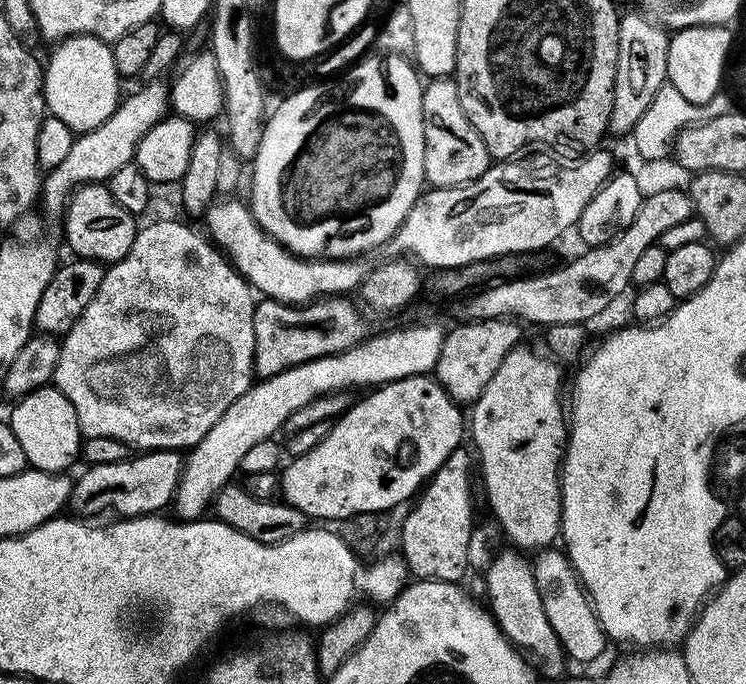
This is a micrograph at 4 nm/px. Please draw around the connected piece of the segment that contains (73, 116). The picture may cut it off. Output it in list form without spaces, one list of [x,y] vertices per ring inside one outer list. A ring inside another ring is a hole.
[[[69,36],[68,39],[59,41],[53,48],[56,49],[53,50],[52,57],[46,60],[44,70],[44,103],[47,111],[62,122],[66,122],[66,126],[70,126],[76,134],[102,126],[102,122],[106,122],[106,118],[114,114],[117,104],[122,99],[122,91],[120,92],[122,77],[114,66],[111,43],[99,40],[97,36]]]

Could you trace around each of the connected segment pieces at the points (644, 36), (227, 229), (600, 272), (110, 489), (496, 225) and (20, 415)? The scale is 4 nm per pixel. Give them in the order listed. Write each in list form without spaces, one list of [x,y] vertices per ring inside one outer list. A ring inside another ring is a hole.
[[[639,11],[624,12],[618,30],[618,66],[614,78],[614,102],[610,106],[609,129],[614,133],[631,133],[642,114],[649,109],[654,96],[668,78],[666,54],[669,33]]]
[[[220,198],[209,206],[206,232],[212,243],[232,261],[232,267],[261,297],[280,300],[284,304],[306,304],[326,296],[352,294],[359,289],[366,275],[363,259],[326,260],[295,256],[260,228],[245,201],[243,204],[234,199]]]
[[[660,188],[649,196],[647,193],[641,199],[638,214],[634,214],[634,222],[630,222],[630,226],[626,226],[626,230],[619,232],[608,244],[589,247],[577,260],[572,260],[553,272],[544,272],[541,276],[524,276],[521,280],[508,278],[481,287],[481,292],[468,304],[469,317],[472,320],[515,318],[525,325],[587,325],[588,320],[594,319],[599,312],[606,311],[630,288],[638,257],[650,245],[660,241],[670,226],[678,226],[681,222],[693,219],[693,216],[694,201],[685,189],[683,192],[680,188]],[[492,286],[493,288],[488,288]]]
[[[148,450],[122,462],[110,462],[110,466],[94,464],[85,467],[83,469],[85,472],[80,477],[77,475],[72,485],[71,511],[76,511],[73,513],[80,518],[100,518],[103,517],[100,516],[103,512],[116,512],[112,514],[120,518],[163,513],[165,511],[163,508],[173,503],[183,469],[184,460],[181,453],[176,450]]]
[[[547,150],[532,154],[529,160],[513,158],[493,163],[484,173],[468,184],[456,188],[429,187],[416,199],[408,217],[390,241],[393,253],[411,258],[425,269],[466,266],[470,262],[490,260],[493,256],[511,256],[536,252],[552,244],[567,228],[575,229],[582,210],[598,194],[598,190],[614,175],[612,156],[608,152],[593,150],[571,158],[561,158]]]
[[[45,386],[34,390],[30,394],[19,397],[12,408],[10,423],[14,430],[14,438],[22,445],[22,454],[26,454],[29,465],[39,472],[59,472],[61,474],[69,471],[71,466],[82,452],[82,437],[78,426],[78,414],[74,414],[74,406],[66,394],[62,394],[55,386]]]

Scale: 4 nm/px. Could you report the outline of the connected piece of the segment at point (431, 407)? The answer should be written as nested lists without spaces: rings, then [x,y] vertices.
[[[435,375],[407,376],[401,380],[392,380],[389,384],[381,384],[369,392],[372,393],[365,400],[358,401],[353,408],[351,405],[331,425],[328,435],[309,452],[288,462],[292,464],[283,465],[282,475],[279,477],[283,503],[294,505],[313,521],[339,522],[354,514],[384,514],[387,508],[396,508],[404,503],[407,505],[421,491],[425,481],[466,440],[465,413],[464,416],[460,413],[463,412],[461,405],[452,400],[450,394],[446,394]]]

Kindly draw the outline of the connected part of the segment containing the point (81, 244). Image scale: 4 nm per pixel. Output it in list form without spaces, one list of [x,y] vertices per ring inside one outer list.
[[[104,182],[83,184],[77,188],[68,200],[62,223],[68,248],[72,251],[69,253],[81,260],[97,260],[105,266],[117,264],[126,258],[126,254],[130,254],[130,246],[134,246],[138,231],[137,217],[114,202],[114,194],[110,194],[107,183]]]

